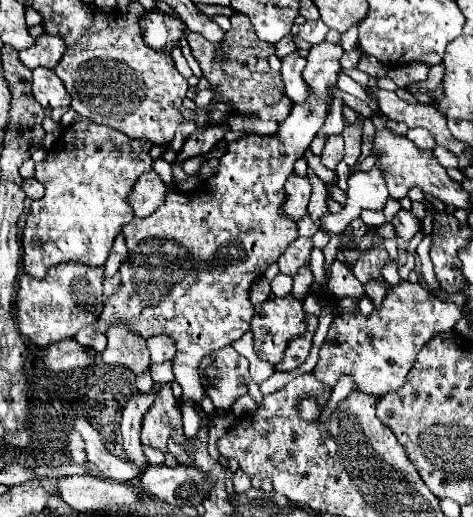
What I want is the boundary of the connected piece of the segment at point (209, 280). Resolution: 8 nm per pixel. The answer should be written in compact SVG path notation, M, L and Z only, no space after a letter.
M320 42L312 46L308 54L308 64L302 72L306 84L310 84L310 100L306 104L294 104L290 116L280 124L276 136L242 136L236 142L228 144L228 152L220 158L218 174L204 180L194 192L176 192L172 190L170 180L170 164L166 160L154 160L152 170L160 174L164 184L168 186L166 204L162 204L148 218L134 218L130 224L122 226L122 236L128 248L128 260L120 266L120 288L114 296L104 300L104 310L94 324L94 328L102 334L110 326L130 326L142 338L150 338L156 334L166 334L176 342L174 356L174 380L182 386L182 422L188 438L198 436L202 416L198 404L202 402L204 388L198 380L198 364L200 360L218 350L222 346L232 344L242 334L250 330L250 320L254 314L254 306L250 304L250 286L254 280L264 276L264 270L278 260L278 256L298 238L298 226L282 216L280 208L286 202L284 182L294 170L294 162L304 154L304 150L314 140L316 132L322 128L328 108L332 104L332 90L336 88L336 78L340 72L338 58L342 56L342 48L336 44Z

